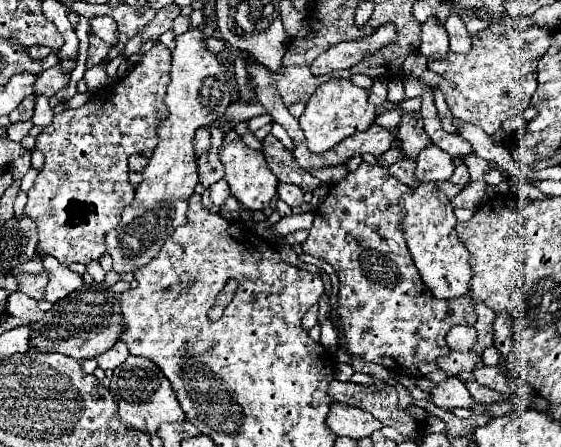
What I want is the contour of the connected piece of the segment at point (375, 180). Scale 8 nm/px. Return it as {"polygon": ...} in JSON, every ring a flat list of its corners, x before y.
{"polygon":[[362,162,358,170,348,172,344,180,328,186,328,196,314,214,314,224,308,238,302,242,304,254,326,260,338,274,338,318,346,334,346,346,350,354,362,356,368,362,382,364,392,372,406,372,414,378,438,370,436,360,450,352,446,334,456,324,474,324,476,308,466,294,454,300,440,300,422,284,412,256,402,236,402,196,412,188,390,176,388,168]]}

